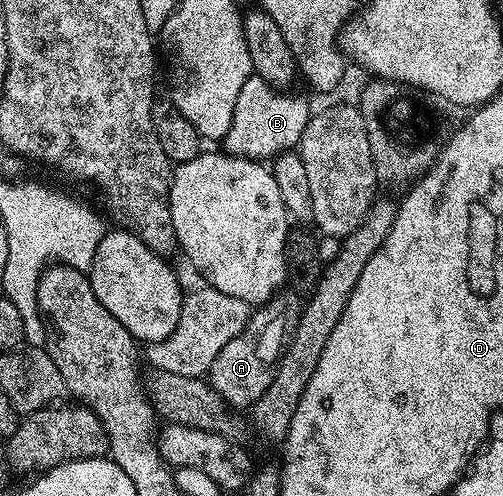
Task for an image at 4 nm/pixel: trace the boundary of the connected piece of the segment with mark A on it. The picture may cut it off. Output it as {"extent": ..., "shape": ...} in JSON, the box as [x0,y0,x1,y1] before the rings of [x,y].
{"extent":[209,291,296,410],"shape":[[[283,291],[258,306],[247,320],[247,326],[237,335],[237,339],[229,339],[225,347],[213,359],[209,370],[209,384],[215,388],[232,409],[246,410],[255,404],[261,395],[265,395],[265,387],[273,383],[273,375],[283,356],[285,342],[289,337],[289,321],[287,313],[294,314],[296,298],[290,292]]]}

